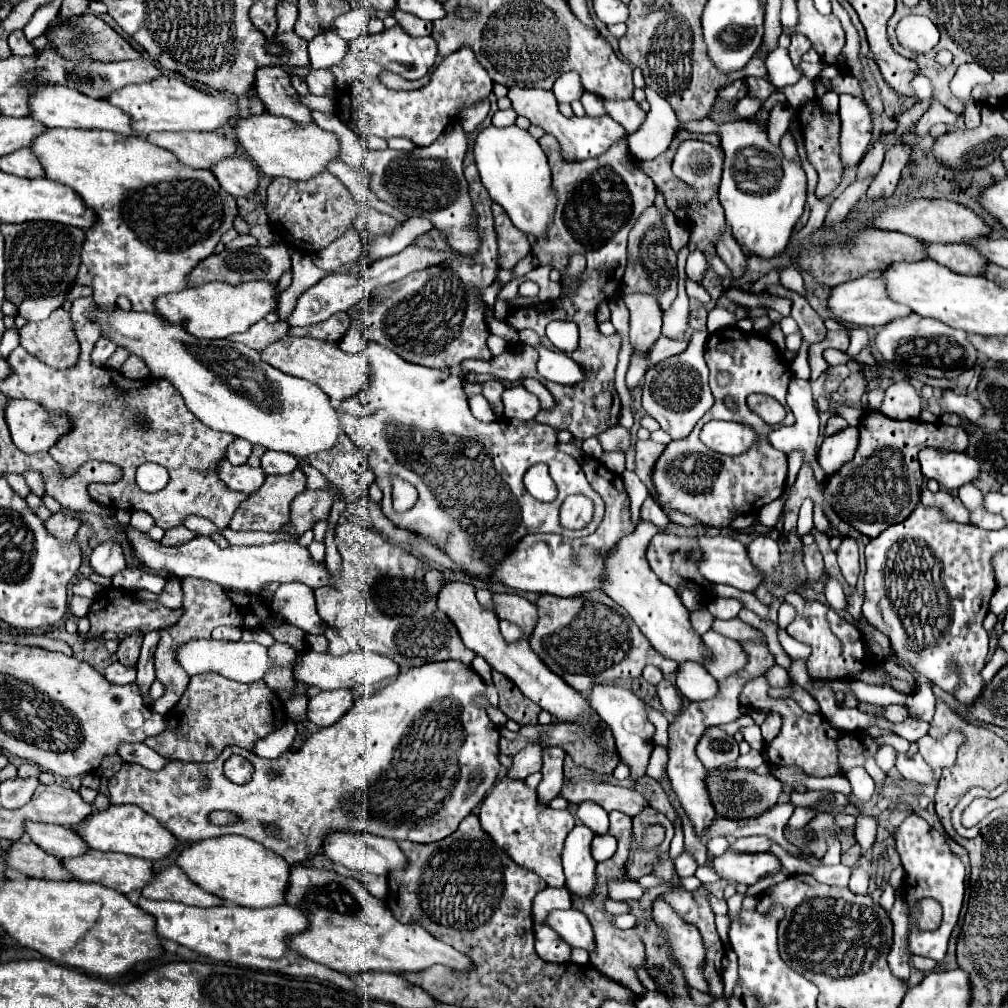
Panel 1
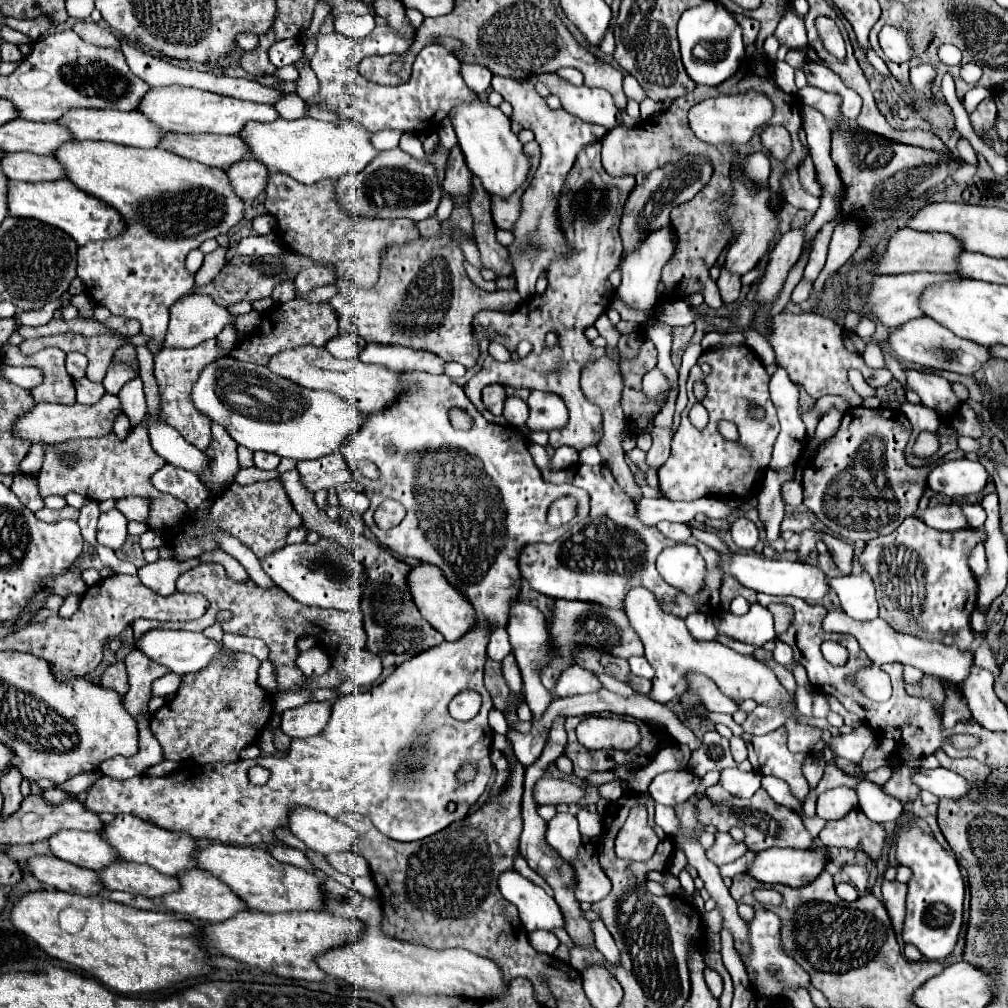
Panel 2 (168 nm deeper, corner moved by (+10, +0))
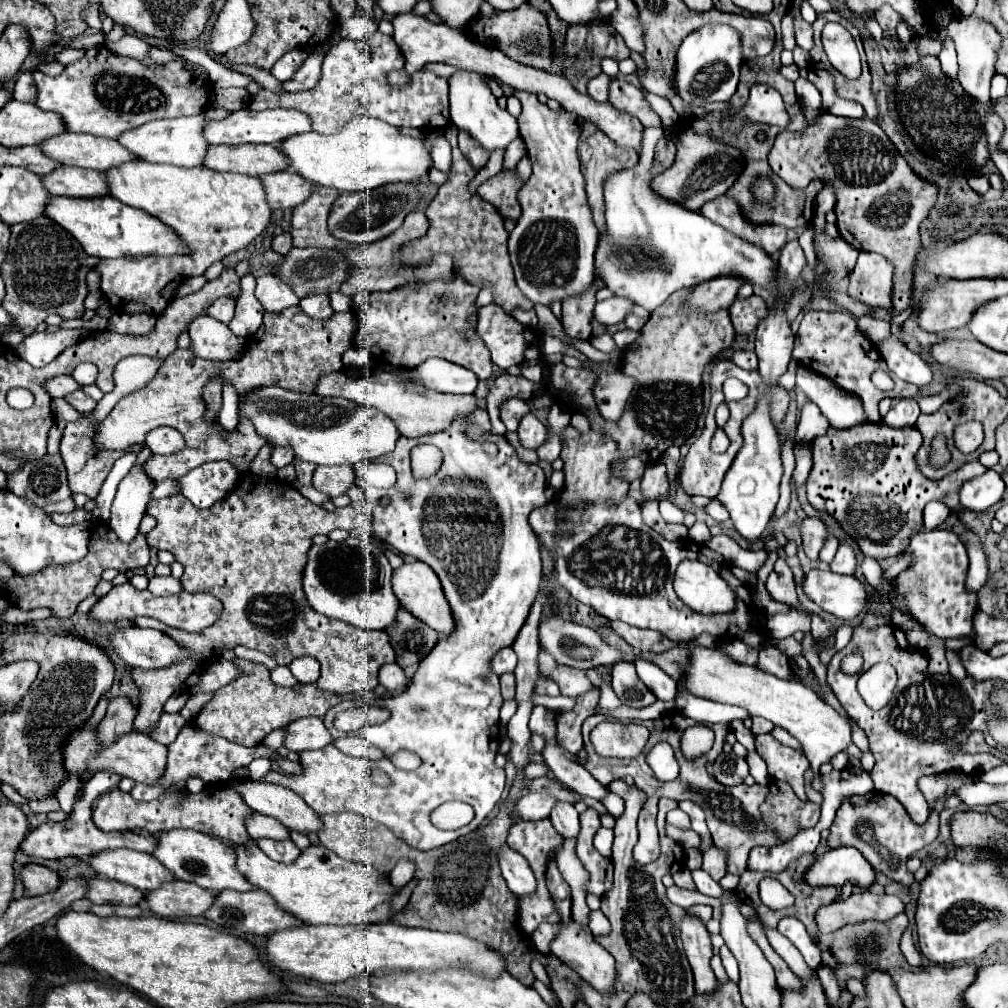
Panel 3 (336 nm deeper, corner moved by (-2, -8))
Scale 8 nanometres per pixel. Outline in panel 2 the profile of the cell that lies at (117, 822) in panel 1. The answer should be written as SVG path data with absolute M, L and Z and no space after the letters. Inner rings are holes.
M117 814L113 822L103 826L101 838L107 844L111 844L111 848L117 852L117 856L121 856L123 860L149 864L167 876L177 876L183 868L195 866L195 840L191 836L167 832L133 814Z

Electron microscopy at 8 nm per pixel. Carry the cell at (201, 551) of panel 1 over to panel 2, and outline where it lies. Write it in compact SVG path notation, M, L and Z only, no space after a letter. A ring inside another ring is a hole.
M319 540L317 544L285 544L283 548L263 556L259 560L267 576L283 588L289 596L305 606L335 608L335 610L359 610L361 586L363 586L363 566L349 552L339 552L329 540Z

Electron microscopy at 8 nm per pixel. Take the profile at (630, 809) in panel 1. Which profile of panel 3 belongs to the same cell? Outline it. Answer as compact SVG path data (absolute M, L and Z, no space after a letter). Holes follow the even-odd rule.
M529 792L521 796L515 804L515 820L543 820L549 818L551 808L555 806L557 798L547 792Z

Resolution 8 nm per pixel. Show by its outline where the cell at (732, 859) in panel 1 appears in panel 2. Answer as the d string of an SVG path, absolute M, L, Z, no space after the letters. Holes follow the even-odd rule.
M771 848L755 856L747 874L763 884L803 886L809 884L825 864L825 856L815 850L799 852L791 848Z

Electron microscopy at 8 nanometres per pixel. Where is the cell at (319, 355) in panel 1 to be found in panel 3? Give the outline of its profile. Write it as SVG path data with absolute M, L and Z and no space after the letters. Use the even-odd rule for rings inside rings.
M343 368L337 374L323 376L317 384L319 396L341 396L365 406L373 406L383 414L391 416L405 438L421 438L427 434L443 432L451 426L457 416L469 416L477 410L477 398L473 394L441 394L427 392L427 388L419 388L419 384L399 384L399 380L391 380L391 372L375 372L369 368Z

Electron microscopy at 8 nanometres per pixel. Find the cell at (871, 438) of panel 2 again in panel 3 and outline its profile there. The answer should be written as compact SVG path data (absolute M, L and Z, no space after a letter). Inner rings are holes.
M861 424L849 430L835 430L829 428L827 434L817 436L811 442L813 454L813 468L807 478L807 498L819 512L831 514L841 528L859 544L865 556L875 560L891 558L903 554L909 546L909 538L921 530L923 526L923 508L931 500L941 500L949 508L959 506L959 488L973 476L983 474L987 468L983 466L963 466L959 472L945 476L943 480L929 480L921 474L919 466L915 464L917 450L923 438L917 428L889 428L885 424Z

